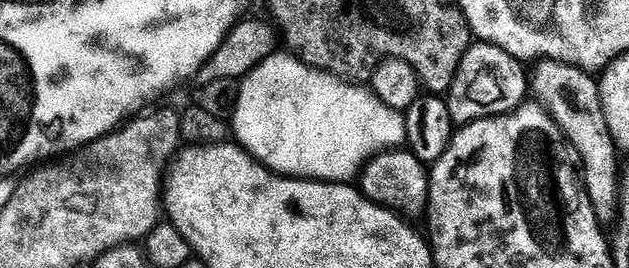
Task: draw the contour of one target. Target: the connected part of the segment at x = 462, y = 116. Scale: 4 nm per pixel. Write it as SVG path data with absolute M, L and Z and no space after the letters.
M480 40L472 43L446 98L452 122L462 127L479 120L485 111L512 113L524 104L526 97L523 96L529 93L529 73L519 65L522 65L520 58L509 55L500 45Z

